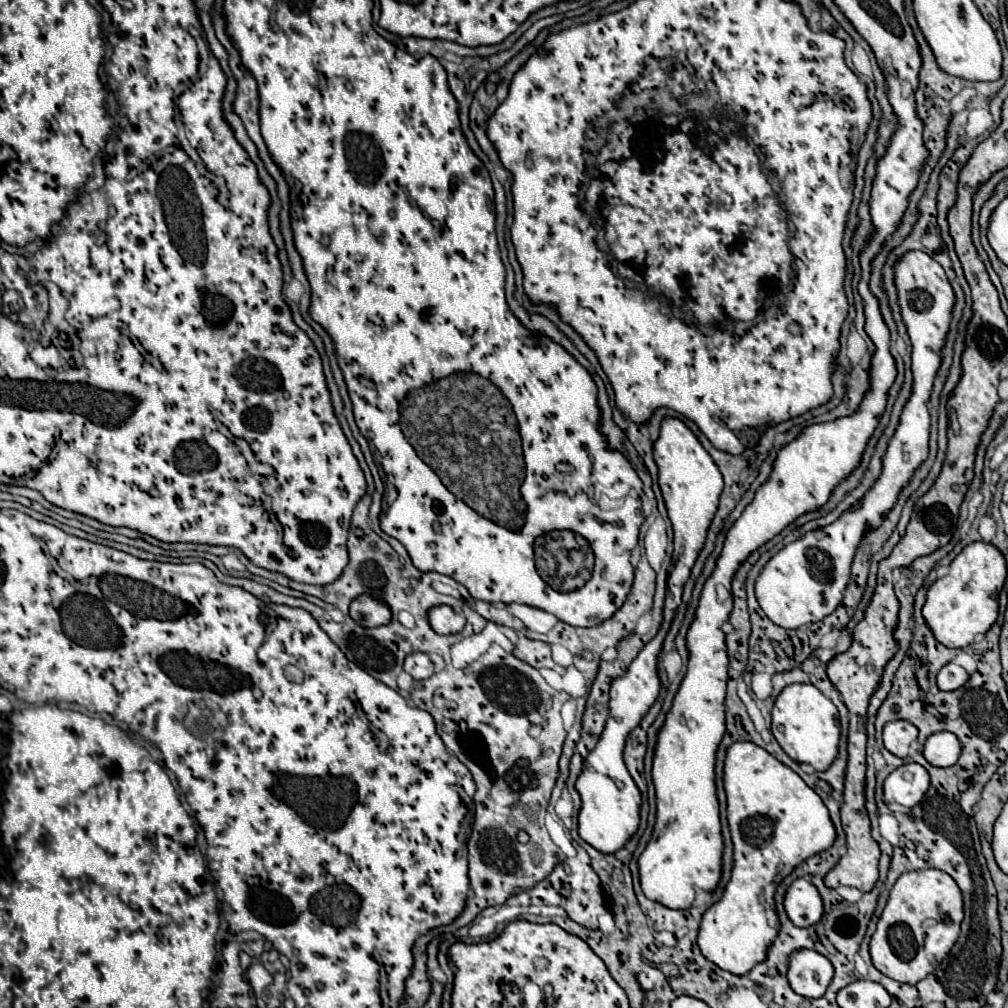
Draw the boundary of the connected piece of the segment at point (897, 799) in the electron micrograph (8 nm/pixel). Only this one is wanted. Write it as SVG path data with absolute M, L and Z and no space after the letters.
M909 763L909 765L897 767L885 779L883 797L885 797L885 803L899 803L905 807L915 807L927 789L929 789L927 771L917 763Z

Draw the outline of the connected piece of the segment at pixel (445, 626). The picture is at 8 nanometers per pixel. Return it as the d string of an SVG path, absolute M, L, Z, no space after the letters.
M437 605L437 607L429 609L429 623L431 623L433 631L439 635L455 635L455 633L463 631L465 617L449 605Z

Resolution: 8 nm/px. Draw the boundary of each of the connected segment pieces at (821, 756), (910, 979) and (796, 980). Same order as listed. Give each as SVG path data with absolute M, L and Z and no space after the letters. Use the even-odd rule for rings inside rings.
M791 683L787 685L773 705L771 731L783 751L797 763L809 763L817 771L825 771L839 747L839 713L837 707L811 683Z
M939 869L907 871L895 881L887 905L877 921L877 929L869 941L873 965L883 975L899 983L919 983L925 979L951 951L959 937L963 919L963 899L957 883ZM925 919L935 919L933 927L921 927Z
M797 949L789 957L789 985L803 997L823 997L833 979L833 965L827 957L811 949Z

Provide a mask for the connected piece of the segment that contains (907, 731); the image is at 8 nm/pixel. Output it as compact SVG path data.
M891 721L883 729L883 743L895 757L907 757L909 745L917 739L917 729L907 721Z

